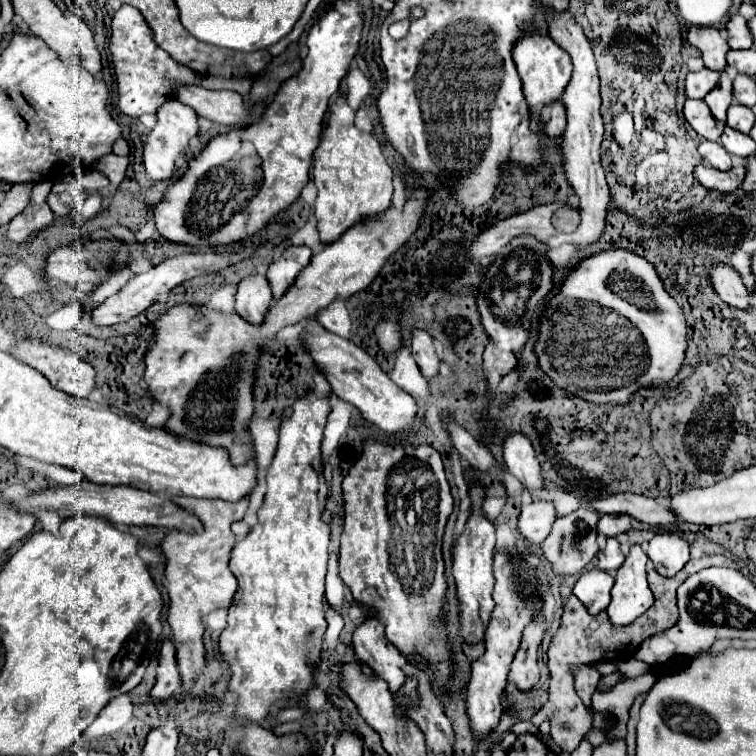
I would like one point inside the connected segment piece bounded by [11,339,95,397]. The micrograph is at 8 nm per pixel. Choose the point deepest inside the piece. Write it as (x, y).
(66, 371)

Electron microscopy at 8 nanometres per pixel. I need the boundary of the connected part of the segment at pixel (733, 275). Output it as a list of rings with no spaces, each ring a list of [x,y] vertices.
[[[713,261],[709,267],[709,277],[711,277],[711,285],[715,289],[715,293],[731,307],[737,309],[747,309],[747,289],[739,277],[739,273],[723,261]]]

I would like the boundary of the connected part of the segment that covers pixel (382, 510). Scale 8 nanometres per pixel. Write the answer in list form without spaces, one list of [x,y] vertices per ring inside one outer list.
[[[365,439],[363,453],[343,479],[345,497],[345,529],[339,547],[341,579],[349,587],[353,599],[365,607],[363,621],[379,619],[385,625],[385,637],[405,655],[419,657],[435,675],[435,687],[447,687],[451,679],[451,649],[453,643],[445,631],[445,597],[447,579],[441,555],[445,523],[453,513],[451,485],[445,477],[439,451],[431,445],[387,445],[375,439]]]

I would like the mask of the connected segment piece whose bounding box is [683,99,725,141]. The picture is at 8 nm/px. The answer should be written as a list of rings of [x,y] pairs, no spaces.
[[[687,99],[685,105],[683,105],[683,115],[687,119],[687,123],[703,137],[703,139],[709,139],[709,141],[719,141],[721,137],[721,131],[725,127],[725,123],[713,119],[707,103],[701,99],[701,101],[693,101],[693,99]]]

